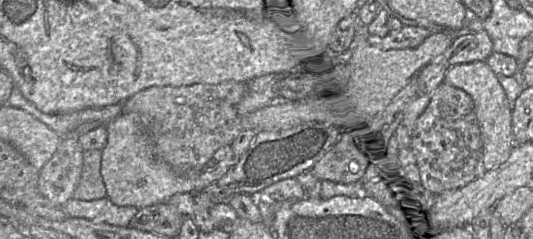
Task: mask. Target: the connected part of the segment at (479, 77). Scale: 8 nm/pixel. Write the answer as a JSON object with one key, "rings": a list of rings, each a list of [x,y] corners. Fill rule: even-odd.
{"rings":[[[474,61],[452,66],[447,71],[444,82],[464,90],[473,99],[481,132],[485,170],[492,170],[504,163],[509,158],[515,141],[512,131],[512,110],[498,76],[486,61]]]}

